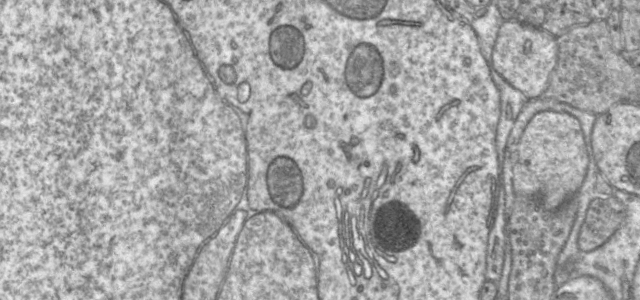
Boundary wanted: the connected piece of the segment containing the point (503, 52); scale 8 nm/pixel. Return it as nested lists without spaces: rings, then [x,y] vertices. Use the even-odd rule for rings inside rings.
[[[507,20],[501,24],[492,52],[492,66],[527,99],[542,97],[558,59],[558,44],[551,33],[526,23]]]

